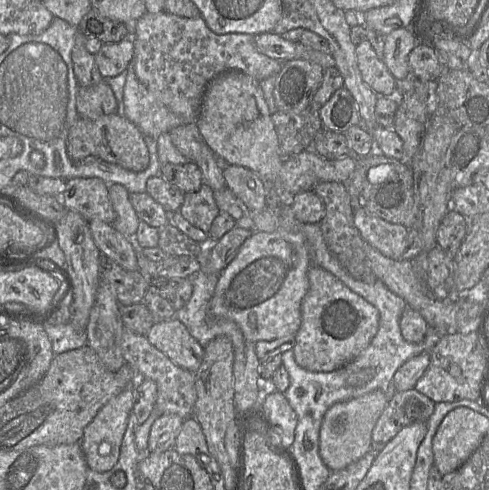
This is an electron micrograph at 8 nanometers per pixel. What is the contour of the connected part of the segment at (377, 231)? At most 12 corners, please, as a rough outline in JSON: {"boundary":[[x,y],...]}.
{"boundary":[[354,209],[362,238],[382,255],[404,260],[409,229]]}

